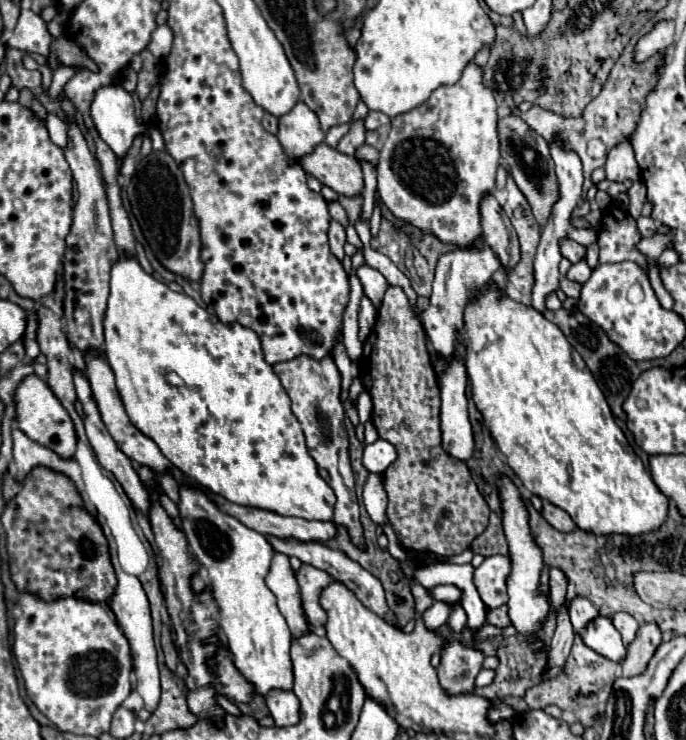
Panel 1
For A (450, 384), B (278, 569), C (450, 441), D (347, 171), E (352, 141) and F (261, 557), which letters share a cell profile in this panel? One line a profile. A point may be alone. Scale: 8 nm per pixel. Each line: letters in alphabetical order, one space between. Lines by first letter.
A C
B
D
E
F

